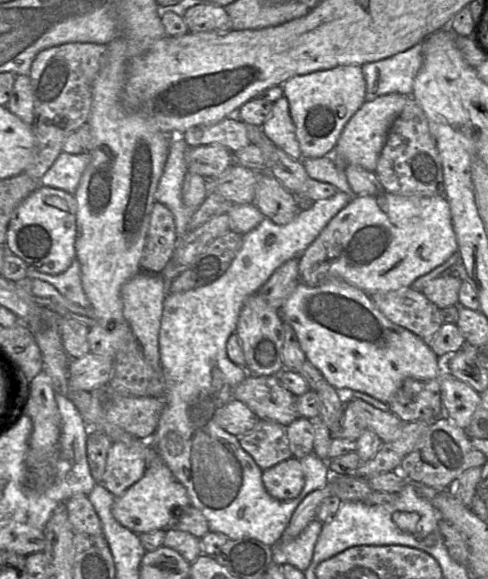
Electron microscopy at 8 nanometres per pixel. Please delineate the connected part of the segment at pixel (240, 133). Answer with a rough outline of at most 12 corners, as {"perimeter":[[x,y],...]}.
{"perimeter":[[236,116],[197,127],[194,147],[219,144],[237,152],[251,144]]}

